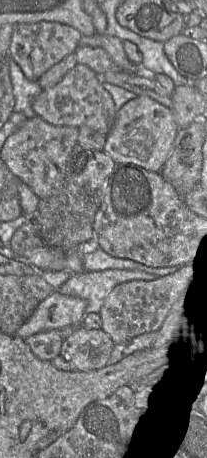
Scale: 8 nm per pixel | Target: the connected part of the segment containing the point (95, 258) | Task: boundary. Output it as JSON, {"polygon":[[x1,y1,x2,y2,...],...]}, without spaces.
{"polygon":[[100,247,95,251,83,254,84,269,86,271,101,271,106,269,139,270,163,277,177,267,150,267,127,258,117,258,107,254]]}

